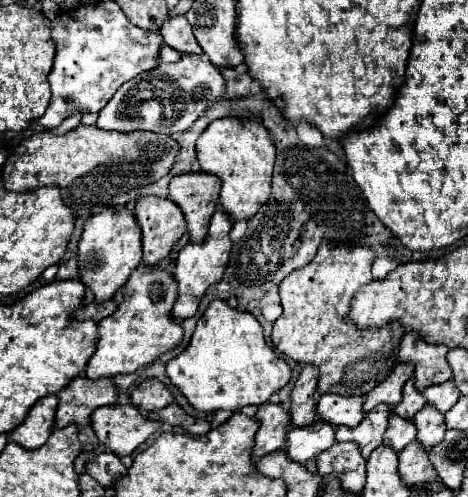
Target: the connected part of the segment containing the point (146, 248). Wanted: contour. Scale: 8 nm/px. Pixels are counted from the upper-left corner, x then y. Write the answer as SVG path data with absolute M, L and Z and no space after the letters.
M143 197L135 203L135 219L143 235L143 265L157 265L187 231L181 209L163 197Z

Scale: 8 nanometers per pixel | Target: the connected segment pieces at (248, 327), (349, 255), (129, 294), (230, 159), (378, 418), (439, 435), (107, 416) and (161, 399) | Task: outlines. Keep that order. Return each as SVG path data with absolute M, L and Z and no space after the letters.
M215 299L197 321L185 351L167 363L167 375L193 409L239 411L245 405L267 403L273 393L289 383L291 369L265 343L263 327L251 313L231 309L223 299Z
M323 241L313 261L289 273L289 277L285 277L279 285L283 313L273 323L273 349L297 363L317 365L321 371L317 391L321 395L365 395L385 381L397 363L399 341L405 333L403 327L393 323L383 329L359 331L347 317L355 291L373 281L373 259L375 255L369 247L355 249L349 245L331 245Z
M135 269L125 283L125 299L117 311L97 323L99 339L95 353L87 363L85 375L89 379L115 377L119 373L133 373L139 367L153 363L161 353L173 349L181 337L183 329L179 323L171 321L169 311L177 299L177 283L173 275L163 269Z
M233 117L213 121L197 139L197 161L203 173L221 179L219 205L231 217L231 221L249 221L269 199L275 145L261 123Z
M385 405L375 407L365 415L365 419L357 427L337 427L335 429L335 439L339 443L343 441L353 441L359 445L361 455L367 459L373 449L377 449L383 441L383 433L387 429L387 417L389 409Z
M425 405L421 411L417 411L413 423L417 427L417 441L425 451L437 445L445 435L445 417L431 405Z
M105 405L91 415L93 431L101 445L123 457L131 455L159 427L159 421L149 421L133 405Z
M145 379L131 391L131 403L141 411L159 411L173 403L173 395L157 379Z

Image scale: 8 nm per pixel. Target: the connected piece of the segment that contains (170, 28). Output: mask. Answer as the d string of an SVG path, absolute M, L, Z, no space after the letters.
M169 19L163 23L161 27L161 35L163 35L163 41L177 49L179 53L195 53L195 55L201 55L201 47L191 31L191 25L187 23L187 19Z

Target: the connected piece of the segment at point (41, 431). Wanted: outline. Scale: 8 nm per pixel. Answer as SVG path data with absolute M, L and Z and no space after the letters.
M47 395L37 401L25 421L11 431L11 441L25 449L41 447L53 431L53 419L57 409L57 395Z

